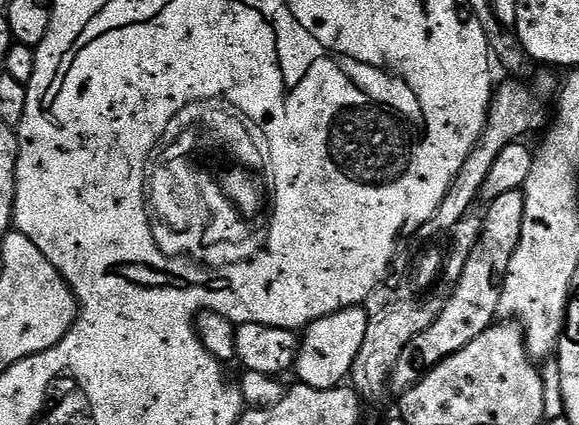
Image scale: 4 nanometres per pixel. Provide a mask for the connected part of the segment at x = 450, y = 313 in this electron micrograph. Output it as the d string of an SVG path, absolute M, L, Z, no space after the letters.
M521 190L502 192L485 204L486 215L481 216L482 232L478 235L478 244L471 249L464 265L464 271L452 288L444 309L424 333L412 337L400 353L400 361L390 376L389 386L395 392L407 391L416 385L440 361L452 353L464 349L468 341L480 337L489 327L493 327L500 315L502 293L500 284L512 261L516 245L520 245L520 229L524 225L524 197Z

